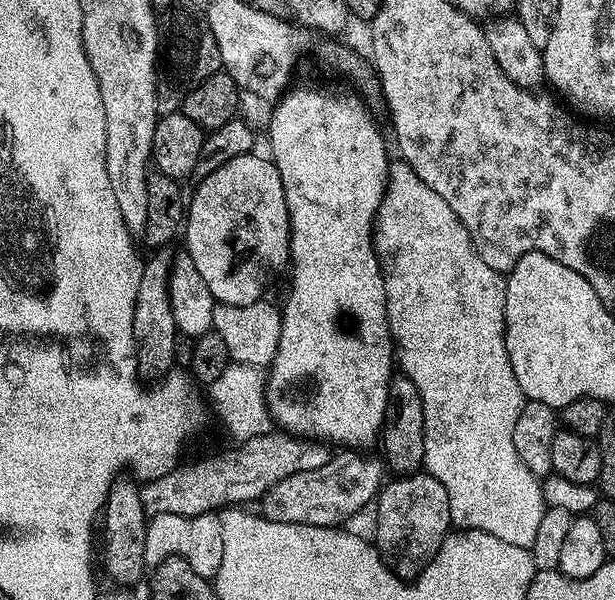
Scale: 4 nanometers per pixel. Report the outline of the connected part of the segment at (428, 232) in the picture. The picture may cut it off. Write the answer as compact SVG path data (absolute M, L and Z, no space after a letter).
M401 159L390 162L387 171L387 189L379 204L379 210L375 212L375 224L373 226L373 240L375 242L375 254L379 256L379 265L383 269L385 279L385 291L387 292L387 325L390 327L391 339L394 348L398 350L397 365L401 368L402 376L413 379L417 391L422 399L422 411L425 416L425 459L424 470L433 475L438 482L449 491L449 515L452 526L459 529L480 529L489 535L497 535L497 539L505 539L505 543L514 541L529 541L537 539L537 526L541 524L541 515L545 515L548 504L543 498L543 486L540 478L533 476L529 467L521 463L521 457L517 453L517 447L513 442L513 428L517 423L521 407L524 403L523 392L520 384L513 375L513 367L509 363L509 355L505 347L505 291L507 280L500 270L489 267L479 258L475 250L475 244L471 241L469 231L453 215L453 207L433 191L418 176L413 167L409 167Z

